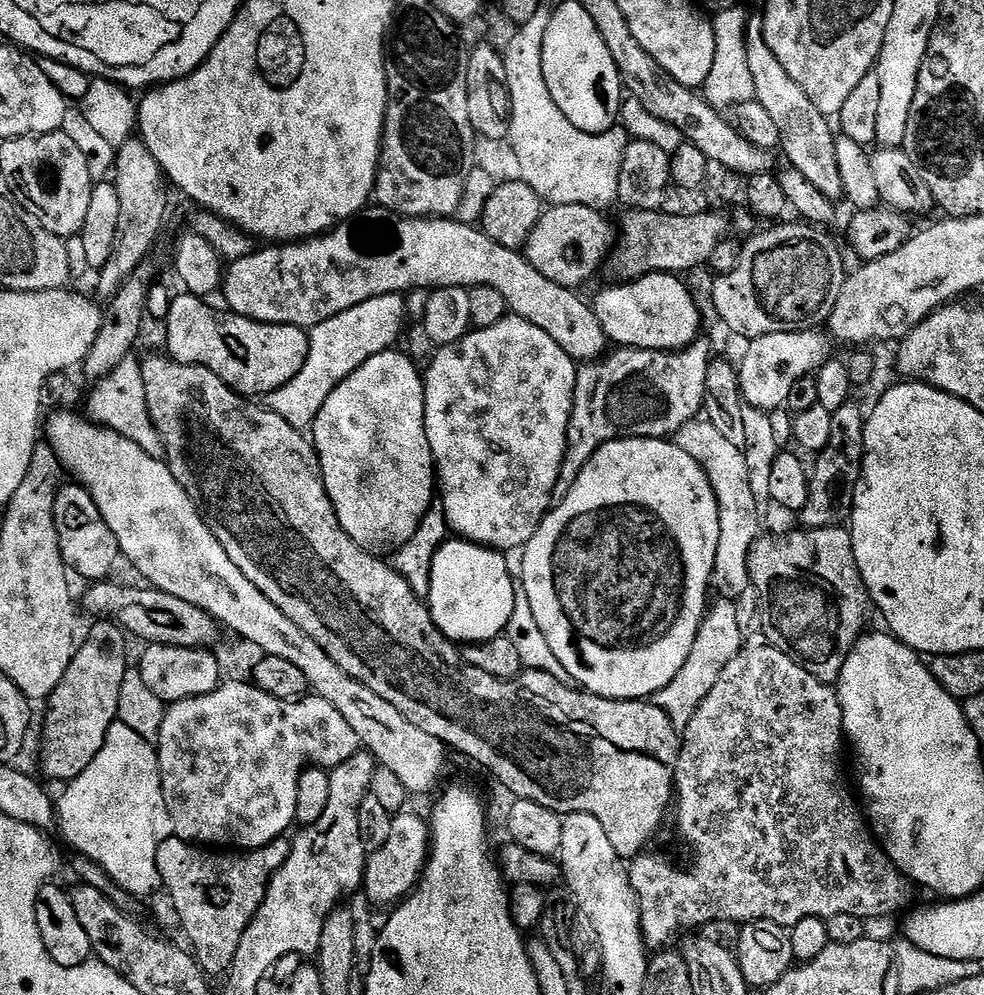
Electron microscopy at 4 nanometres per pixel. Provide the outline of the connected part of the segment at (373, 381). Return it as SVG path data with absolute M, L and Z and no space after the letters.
M389 350L382 354L374 354L374 358L362 362L362 366L358 366L358 370L354 370L354 374L350 374L346 377L330 394L330 398L326 398L322 410L318 410L318 418L312 423L310 429L310 439L316 452L320 455L320 474L324 477L328 501L334 506L334 510L338 514L338 522L342 526L342 530L346 530L346 534L350 534L350 538L359 548L373 554L383 553L383 548L397 550L401 548L404 543L409 542L410 538L413 538L414 532L418 530L419 523L422 522L423 516L427 514L429 508L433 505L434 497L438 492L436 463L432 457L430 438L426 438L426 422L424 421L424 377L421 369L416 369L416 364L410 357L403 356L402 353L396 351L397 350Z

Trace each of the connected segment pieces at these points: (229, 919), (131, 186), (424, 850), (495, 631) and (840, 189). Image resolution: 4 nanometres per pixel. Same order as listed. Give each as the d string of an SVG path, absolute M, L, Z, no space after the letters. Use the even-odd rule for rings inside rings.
M173 835L158 846L161 885L174 900L180 928L188 935L191 951L209 977L220 978L230 970L234 954L238 954L238 942L242 942L246 926L266 898L269 880L290 858L291 849L292 840L281 838L261 848L237 851L237 856L215 856L215 851L187 844Z
M130 139L121 148L115 149L115 153L114 183L121 209L117 233L114 234L113 252L96 276L96 288L104 298L111 298L132 277L138 266L145 263L148 250L160 236L160 227L168 212L168 192L170 193L164 171L158 166L158 158L150 154L143 140Z
M413 810L395 813L390 826L390 835L379 850L374 850L364 865L363 895L368 895L372 904L395 905L403 901L419 884L424 875L424 866L432 847L432 829L429 821L424 820Z
M448 538L434 554L426 599L438 630L457 646L481 644L507 633L518 587L508 569L509 557L463 538Z
M752 14L748 17L746 58L750 61L750 74L754 77L755 100L762 106L766 106L766 111L774 117L774 123L778 126L782 156L784 152L785 158L789 160L787 163L791 167L797 168L802 174L802 178L806 178L806 182L814 185L814 190L822 190L822 194L826 194L826 198L830 198L834 202L839 201L844 195L844 186L842 174L838 174L837 133L834 128L832 132L831 126L828 125L831 124L829 117L824 116L822 110L818 110L818 106L814 106L814 102L810 102L810 94L806 94L806 90L802 90L802 86L798 86L798 82L794 82L794 78L790 78L790 74L786 74L782 62L778 62L774 50L770 50L770 46L766 44L763 15Z

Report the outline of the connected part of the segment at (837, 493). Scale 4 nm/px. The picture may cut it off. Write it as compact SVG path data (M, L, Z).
M856 402L843 404L839 410L832 413L830 422L830 442L815 457L816 465L810 468L808 482L808 501L798 512L798 518L804 528L831 528L845 523L852 515L852 499L856 493L856 483L860 481L860 464L864 460L864 421L865 409L860 409Z

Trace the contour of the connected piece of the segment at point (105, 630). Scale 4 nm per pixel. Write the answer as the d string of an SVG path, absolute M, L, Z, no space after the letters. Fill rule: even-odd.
M101 619L88 632L88 637L79 641L77 650L72 655L70 666L66 666L66 674L62 674L62 682L52 691L46 701L48 713L44 716L44 737L40 740L40 768L52 780L67 782L78 778L94 758L98 758L98 750L106 742L106 730L118 719L118 693L122 691L122 678L130 670L128 664L129 637L119 624Z

